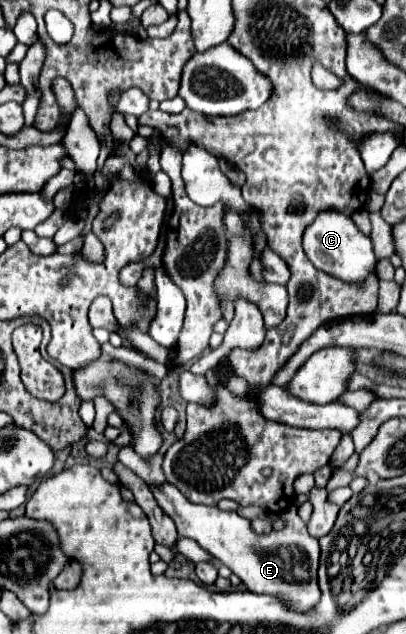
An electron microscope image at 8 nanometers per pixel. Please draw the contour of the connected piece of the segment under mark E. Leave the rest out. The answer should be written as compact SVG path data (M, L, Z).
M164 484L160 488L152 488L154 498L158 500L160 508L166 510L166 514L174 520L178 534L196 540L206 552L210 552L220 564L226 564L244 584L250 592L256 594L272 594L278 596L282 600L282 604L294 612L310 612L318 600L320 600L320 588L318 588L318 560L320 560L320 546L318 540L314 536L308 534L306 524L300 520L300 516L296 514L296 506L288 508L282 514L282 520L286 522L286 526L278 532L268 532L268 534L254 534L250 530L250 522L242 516L238 516L232 510L220 510L214 506L202 506L202 504L192 504L190 500L186 500L186 496L182 496L182 492L178 492L178 488L174 488L172 484Z

